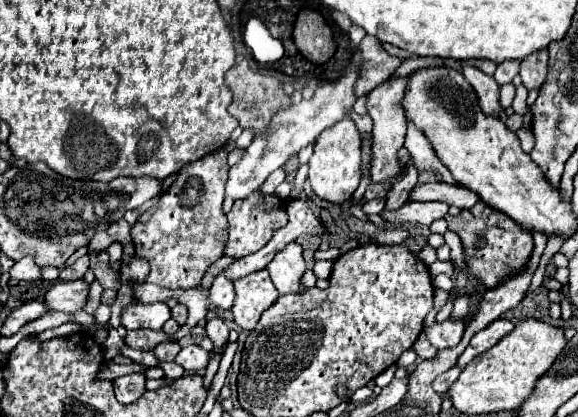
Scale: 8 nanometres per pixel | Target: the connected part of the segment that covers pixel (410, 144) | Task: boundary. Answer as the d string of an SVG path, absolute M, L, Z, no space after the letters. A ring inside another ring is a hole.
M407 120L407 140L405 140L405 148L413 156L417 168L427 168L427 170L433 170L435 174L439 172L443 182L447 182L447 178L453 178L445 170L445 166L439 162L439 158L435 156L435 150L431 148L429 140L425 138L425 134L411 120Z

